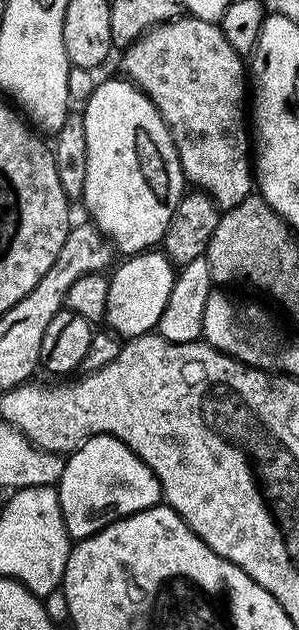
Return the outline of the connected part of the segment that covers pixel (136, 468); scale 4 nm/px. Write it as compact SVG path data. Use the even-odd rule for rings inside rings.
M92 437L84 446L70 452L65 462L64 473L56 484L56 490L64 525L71 540L87 539L115 519L135 515L163 502L162 486L152 469L148 469L148 465L144 465L144 461L116 437Z

